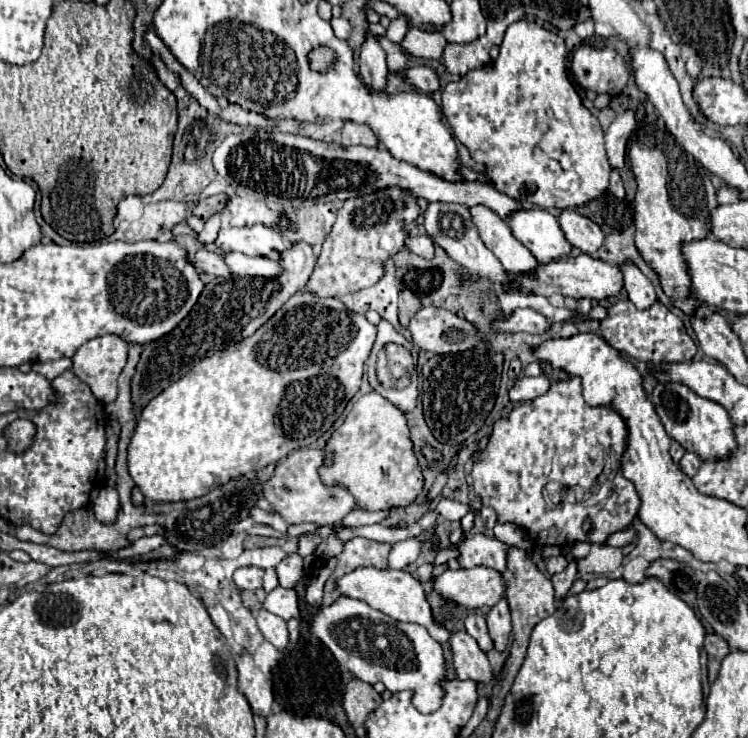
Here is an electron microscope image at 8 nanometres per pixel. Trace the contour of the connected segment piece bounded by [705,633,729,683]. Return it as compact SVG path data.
M707 633L705 635L705 651L709 655L709 681L713 683L717 677L717 671L721 667L723 657L729 653L729 645L717 633Z

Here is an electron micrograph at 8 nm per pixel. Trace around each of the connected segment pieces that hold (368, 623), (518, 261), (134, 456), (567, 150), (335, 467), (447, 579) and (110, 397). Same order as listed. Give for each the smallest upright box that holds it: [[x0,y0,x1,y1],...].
[[307,595,445,713],[469,205,537,275],[129,291,375,503],[441,19,611,209],[321,391,423,511],[431,567,505,609],[73,335,129,405]]

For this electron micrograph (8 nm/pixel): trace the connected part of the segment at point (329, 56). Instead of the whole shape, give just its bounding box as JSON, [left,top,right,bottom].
[309,47,333,71]

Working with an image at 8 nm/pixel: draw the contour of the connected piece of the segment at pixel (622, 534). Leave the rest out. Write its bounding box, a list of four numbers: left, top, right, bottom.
[605,529,635,547]

